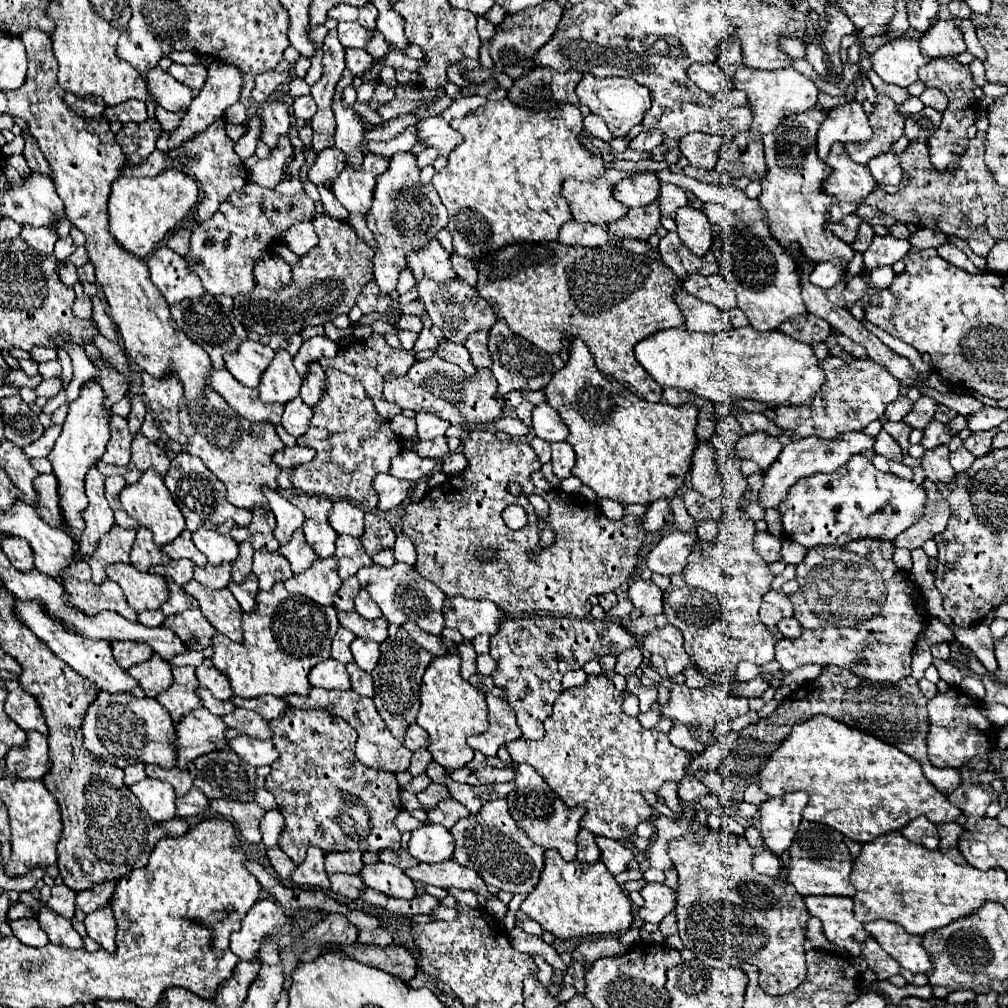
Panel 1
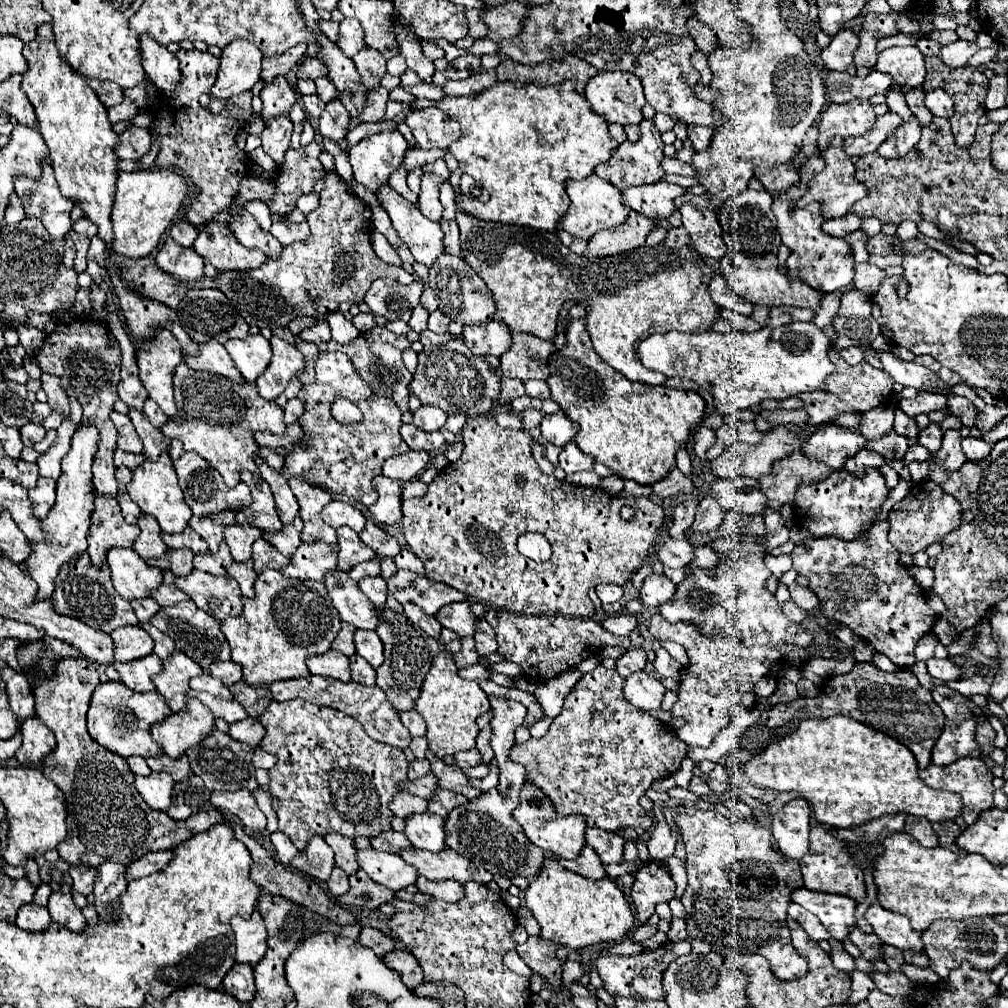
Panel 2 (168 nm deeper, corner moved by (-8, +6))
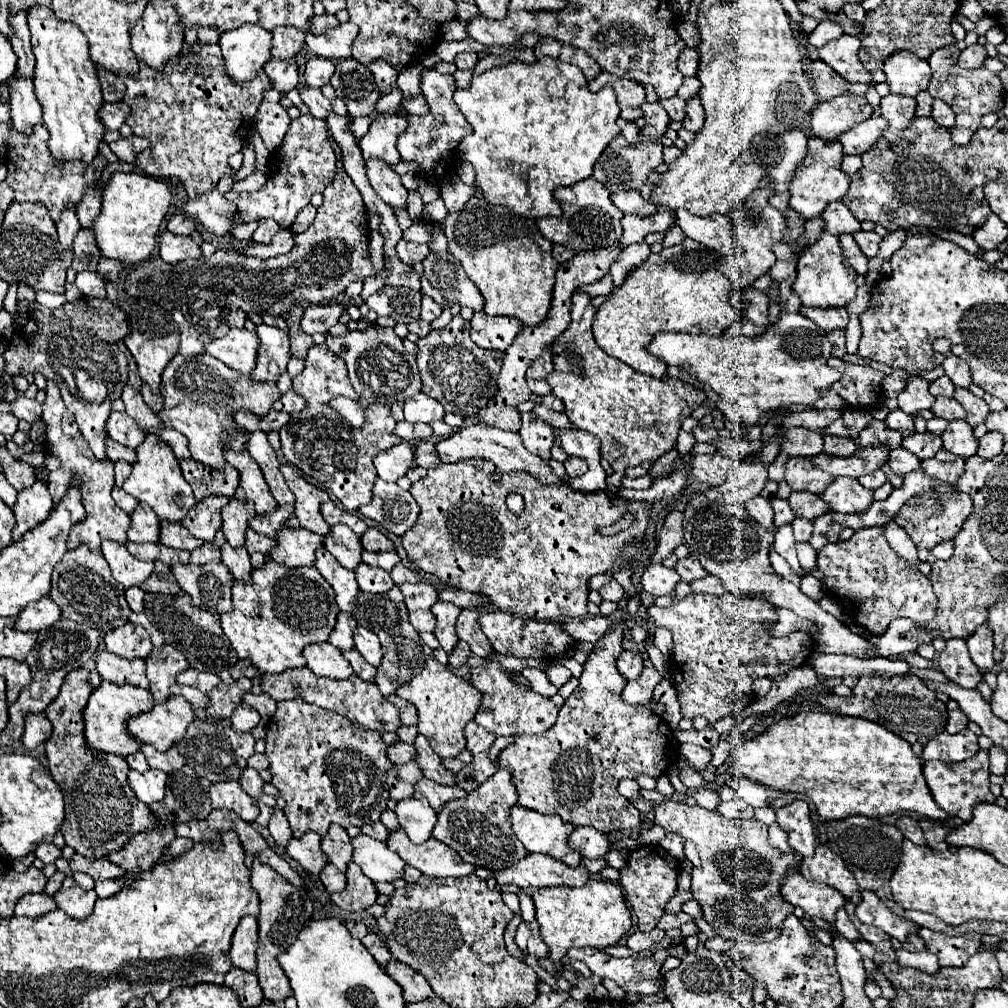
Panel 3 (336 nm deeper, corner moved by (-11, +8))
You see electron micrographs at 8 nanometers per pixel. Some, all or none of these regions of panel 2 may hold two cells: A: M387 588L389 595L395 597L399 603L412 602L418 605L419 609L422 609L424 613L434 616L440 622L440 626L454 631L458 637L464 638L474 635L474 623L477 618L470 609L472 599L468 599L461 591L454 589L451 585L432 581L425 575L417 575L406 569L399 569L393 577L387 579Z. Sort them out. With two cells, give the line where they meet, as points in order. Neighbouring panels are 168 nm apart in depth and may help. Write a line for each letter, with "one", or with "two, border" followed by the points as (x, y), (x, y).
A: two, border (467, 599), (444, 604), (432, 615)

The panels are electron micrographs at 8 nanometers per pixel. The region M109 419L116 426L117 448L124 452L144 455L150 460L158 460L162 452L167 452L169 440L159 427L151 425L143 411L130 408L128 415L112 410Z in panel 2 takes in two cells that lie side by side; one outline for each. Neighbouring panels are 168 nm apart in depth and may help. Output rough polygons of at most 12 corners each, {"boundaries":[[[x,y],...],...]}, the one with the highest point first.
{"boundaries":[[[143,411],[127,416],[142,441],[141,455],[158,460],[170,441],[151,425]],[[112,410],[109,419],[116,426],[117,448],[141,454],[142,441],[126,414]]]}

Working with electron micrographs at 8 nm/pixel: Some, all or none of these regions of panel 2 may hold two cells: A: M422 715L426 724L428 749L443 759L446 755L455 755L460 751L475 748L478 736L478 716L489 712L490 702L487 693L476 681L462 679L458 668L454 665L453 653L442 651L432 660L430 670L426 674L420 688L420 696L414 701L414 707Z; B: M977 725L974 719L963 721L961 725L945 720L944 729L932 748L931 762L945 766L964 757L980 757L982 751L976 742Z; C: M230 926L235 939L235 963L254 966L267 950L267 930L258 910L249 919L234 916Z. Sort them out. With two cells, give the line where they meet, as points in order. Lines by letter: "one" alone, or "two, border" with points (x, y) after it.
A: one
B: one
C: one

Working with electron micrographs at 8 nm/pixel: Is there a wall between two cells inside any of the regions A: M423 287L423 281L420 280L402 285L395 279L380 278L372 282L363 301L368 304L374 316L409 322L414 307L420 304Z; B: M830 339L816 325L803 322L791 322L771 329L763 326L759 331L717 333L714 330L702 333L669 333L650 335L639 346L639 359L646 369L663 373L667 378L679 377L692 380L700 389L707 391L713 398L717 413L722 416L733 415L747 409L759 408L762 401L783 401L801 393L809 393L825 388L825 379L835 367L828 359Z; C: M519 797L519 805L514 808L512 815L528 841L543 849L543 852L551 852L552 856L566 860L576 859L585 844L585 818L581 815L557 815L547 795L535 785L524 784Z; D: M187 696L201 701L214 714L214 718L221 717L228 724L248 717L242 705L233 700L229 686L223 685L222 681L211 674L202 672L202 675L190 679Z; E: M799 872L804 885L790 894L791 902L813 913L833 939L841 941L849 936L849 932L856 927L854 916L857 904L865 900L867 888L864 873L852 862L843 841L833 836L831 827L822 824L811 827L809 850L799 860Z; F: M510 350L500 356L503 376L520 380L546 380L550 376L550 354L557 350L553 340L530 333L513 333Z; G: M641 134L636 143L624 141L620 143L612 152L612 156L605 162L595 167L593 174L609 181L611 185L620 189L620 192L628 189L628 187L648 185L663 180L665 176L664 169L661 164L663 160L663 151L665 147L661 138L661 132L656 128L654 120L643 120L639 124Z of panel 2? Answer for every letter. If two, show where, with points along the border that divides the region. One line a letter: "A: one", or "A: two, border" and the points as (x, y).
A: one
B: one
C: one
D: two, border (189, 688), (210, 692), (214, 696), (232, 700)
E: two, border (802, 886), (813, 891), (849, 896), (856, 904)
F: one
G: one

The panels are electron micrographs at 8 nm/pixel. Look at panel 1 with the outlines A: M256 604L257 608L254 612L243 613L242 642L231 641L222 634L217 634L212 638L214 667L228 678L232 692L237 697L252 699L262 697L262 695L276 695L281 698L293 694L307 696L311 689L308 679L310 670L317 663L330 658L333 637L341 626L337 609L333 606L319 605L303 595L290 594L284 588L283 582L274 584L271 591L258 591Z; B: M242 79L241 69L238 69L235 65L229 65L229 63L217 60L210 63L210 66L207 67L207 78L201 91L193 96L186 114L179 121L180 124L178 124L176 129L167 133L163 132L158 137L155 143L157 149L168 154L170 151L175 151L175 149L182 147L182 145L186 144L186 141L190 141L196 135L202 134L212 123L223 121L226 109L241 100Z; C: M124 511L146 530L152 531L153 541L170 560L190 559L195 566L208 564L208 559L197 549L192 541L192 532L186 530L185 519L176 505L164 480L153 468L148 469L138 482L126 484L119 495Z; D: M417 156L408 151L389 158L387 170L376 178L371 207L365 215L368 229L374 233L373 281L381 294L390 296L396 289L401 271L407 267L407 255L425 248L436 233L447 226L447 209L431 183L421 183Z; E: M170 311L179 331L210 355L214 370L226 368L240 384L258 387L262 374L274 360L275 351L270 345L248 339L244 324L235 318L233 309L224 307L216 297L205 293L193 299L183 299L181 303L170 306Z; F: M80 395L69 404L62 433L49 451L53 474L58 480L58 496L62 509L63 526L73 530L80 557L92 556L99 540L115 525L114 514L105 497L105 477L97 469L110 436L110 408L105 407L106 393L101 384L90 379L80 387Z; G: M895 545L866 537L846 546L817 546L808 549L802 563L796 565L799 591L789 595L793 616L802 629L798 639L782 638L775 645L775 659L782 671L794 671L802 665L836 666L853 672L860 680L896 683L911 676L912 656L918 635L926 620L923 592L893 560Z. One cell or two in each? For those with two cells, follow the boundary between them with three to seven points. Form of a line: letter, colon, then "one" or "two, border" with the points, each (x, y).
A: one
B: one
C: two, border (185, 530), (173, 539), (161, 547)
D: one
E: two, border (246, 337), (233, 352), (228, 353), (224, 357), (225, 367)
F: two, border (96, 466), (85, 474), (84, 494), (87, 504), (80, 513), (82, 529), (76, 537)
G: one

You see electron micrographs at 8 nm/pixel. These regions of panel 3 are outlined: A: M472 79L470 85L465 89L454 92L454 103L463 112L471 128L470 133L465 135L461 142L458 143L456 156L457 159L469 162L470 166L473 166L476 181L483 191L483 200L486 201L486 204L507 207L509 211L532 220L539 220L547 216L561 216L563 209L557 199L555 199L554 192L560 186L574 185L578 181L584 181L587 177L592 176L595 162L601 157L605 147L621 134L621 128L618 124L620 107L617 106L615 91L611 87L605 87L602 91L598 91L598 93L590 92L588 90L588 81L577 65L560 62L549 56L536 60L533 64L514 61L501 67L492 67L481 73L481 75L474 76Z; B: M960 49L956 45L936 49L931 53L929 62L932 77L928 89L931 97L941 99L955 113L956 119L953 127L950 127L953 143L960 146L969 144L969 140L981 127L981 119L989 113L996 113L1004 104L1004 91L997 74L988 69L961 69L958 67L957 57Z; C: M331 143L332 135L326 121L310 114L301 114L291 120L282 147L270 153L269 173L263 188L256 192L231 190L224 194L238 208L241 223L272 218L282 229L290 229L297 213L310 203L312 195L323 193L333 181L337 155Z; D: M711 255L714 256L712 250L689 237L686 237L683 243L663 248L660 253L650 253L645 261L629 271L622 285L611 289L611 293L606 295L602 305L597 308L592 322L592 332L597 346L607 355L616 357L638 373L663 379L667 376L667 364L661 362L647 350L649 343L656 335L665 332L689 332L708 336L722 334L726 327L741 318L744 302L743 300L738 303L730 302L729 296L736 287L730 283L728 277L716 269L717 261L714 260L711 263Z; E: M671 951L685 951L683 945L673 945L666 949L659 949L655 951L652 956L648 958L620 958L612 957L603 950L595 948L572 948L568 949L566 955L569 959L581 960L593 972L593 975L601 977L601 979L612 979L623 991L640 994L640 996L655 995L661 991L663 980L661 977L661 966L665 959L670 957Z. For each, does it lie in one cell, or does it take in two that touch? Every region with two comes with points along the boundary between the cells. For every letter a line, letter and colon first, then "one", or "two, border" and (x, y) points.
A: one
B: one
C: one
D: one
E: one

